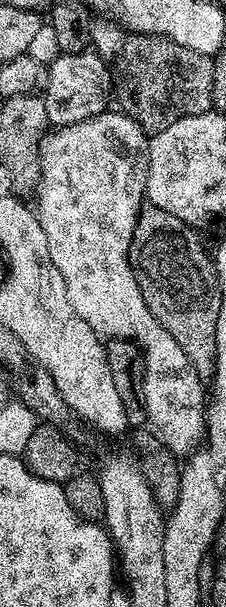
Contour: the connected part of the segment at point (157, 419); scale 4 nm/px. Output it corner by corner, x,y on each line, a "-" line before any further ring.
109,110
90,118
86,122
74,122
70,126
62,126
61,128
53,127
45,132
42,138
40,180
45,183
45,189
43,200
35,203
34,208
42,222
42,230
46,230
46,246
50,246
50,262
54,262
54,266
58,266
58,274
62,274
62,278
66,282
66,294
70,294
70,306
74,306
74,310
78,310
78,318
85,320
101,337
132,340
140,347
140,352
144,355
144,405
148,415
147,423
156,427
157,433
155,432
155,435
165,448
172,451
173,456
187,458
204,443
206,435
206,384
200,373
196,371
196,367
190,362
190,358
186,358
186,350
182,350
182,346
178,346
178,342
174,342
174,338
162,326
162,322
158,322
158,318
154,318
154,314
150,314
150,310
146,306
146,298
142,298
142,290
136,281
136,272
132,269
132,260
128,257
136,223
140,217
140,210
145,207
148,194
149,143
149,133
144,132
142,126
138,126
138,122
134,122
134,118
127,116
123,110

